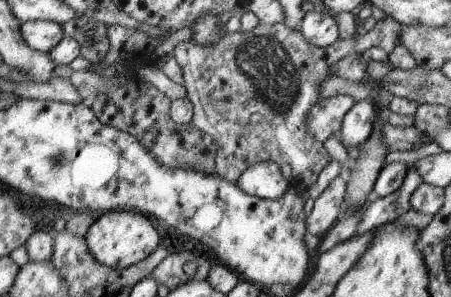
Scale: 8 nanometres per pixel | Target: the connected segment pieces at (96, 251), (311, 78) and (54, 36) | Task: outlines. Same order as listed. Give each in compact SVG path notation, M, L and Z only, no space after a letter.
M107 211L94 216L84 236L89 254L103 266L124 269L145 260L159 244L157 232L147 218L137 212Z
M385 16L383 20L376 21L370 30L360 30L347 40L338 38L333 44L322 48L305 41L298 28L287 28L283 23L257 23L255 28L248 31L226 31L225 36L219 38L213 46L199 46L193 44L191 39L175 44L172 53L181 70L186 97L192 104L190 122L213 140L215 174L227 182L235 183L245 168L257 162L271 161L271 151L277 149L281 161L289 164L295 180L301 181L307 187L313 184L332 158L321 142L307 134L305 118L309 108L319 98L319 86L323 84L325 76L331 73L329 66L345 55L363 52L371 47L382 48L386 53L391 52L397 45L399 30L401 25L391 16Z
M41 20L19 23L19 34L25 46L43 54L48 53L63 37L61 25Z

